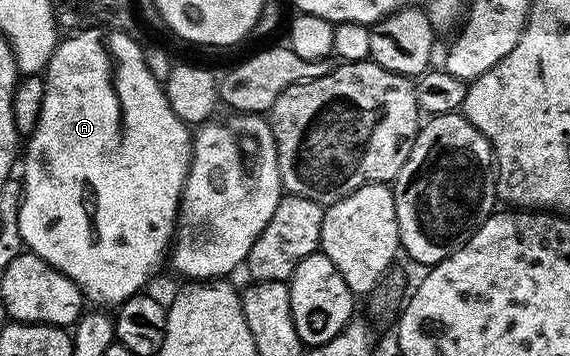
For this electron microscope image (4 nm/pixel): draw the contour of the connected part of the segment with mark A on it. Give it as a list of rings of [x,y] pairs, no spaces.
[[[88,28],[86,32],[69,34],[58,43],[57,48],[53,51],[53,57],[49,60],[49,66],[45,69],[43,75],[45,78],[45,93],[43,94],[43,110],[41,117],[37,123],[37,131],[28,137],[27,144],[29,149],[25,152],[25,184],[23,180],[23,195],[19,200],[17,210],[17,225],[19,226],[19,234],[21,235],[21,243],[30,252],[34,252],[39,258],[43,258],[51,266],[55,266],[55,270],[59,270],[67,278],[71,278],[71,282],[75,282],[81,287],[81,294],[86,301],[95,303],[97,306],[109,306],[105,304],[113,304],[119,306],[124,300],[130,300],[132,296],[138,295],[142,291],[141,288],[157,271],[161,268],[161,263],[166,263],[167,253],[170,251],[171,245],[175,239],[175,229],[179,223],[179,213],[181,211],[181,198],[185,194],[185,181],[189,179],[189,161],[191,159],[191,128],[190,125],[182,122],[175,114],[175,110],[171,110],[171,106],[165,97],[165,89],[162,81],[153,77],[151,70],[147,70],[147,62],[145,61],[145,53],[142,45],[137,45],[133,41],[134,37],[127,32],[118,32],[116,30],[106,30],[104,28]]]

